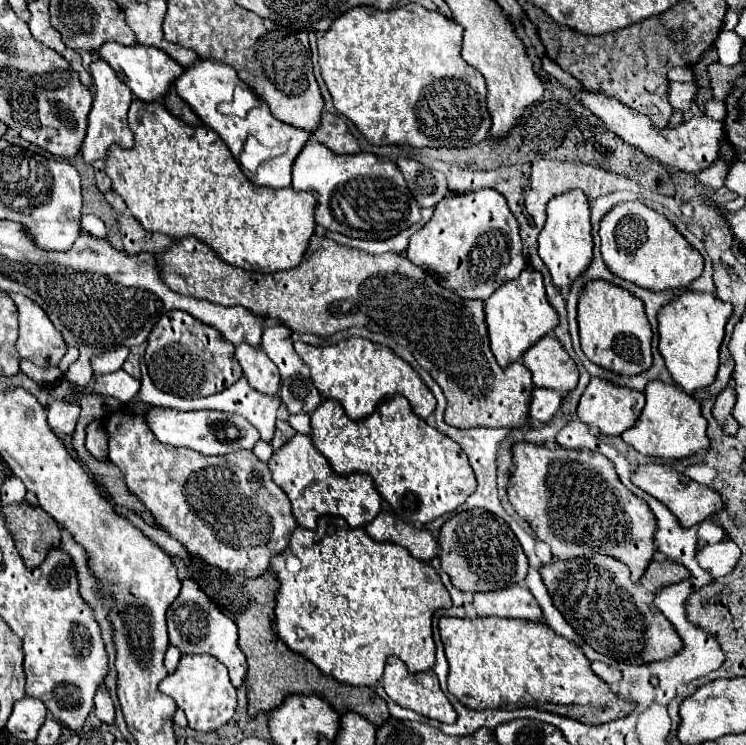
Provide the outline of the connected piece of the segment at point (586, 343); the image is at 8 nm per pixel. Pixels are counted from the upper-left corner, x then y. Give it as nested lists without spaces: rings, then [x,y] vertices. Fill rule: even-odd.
[[[606,280],[588,282],[578,294],[578,324],[584,354],[598,366],[618,374],[638,374],[652,366],[652,330],[640,298]]]

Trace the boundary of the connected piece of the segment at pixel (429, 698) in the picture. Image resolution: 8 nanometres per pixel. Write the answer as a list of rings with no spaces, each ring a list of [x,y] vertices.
[[[390,656],[388,662],[386,662],[384,676],[382,676],[382,686],[384,686],[386,694],[396,704],[400,704],[402,708],[410,708],[410,710],[418,712],[420,716],[426,716],[426,718],[432,718],[432,720],[438,720],[438,722],[444,722],[444,724],[452,724],[456,720],[456,710],[450,704],[450,700],[446,698],[446,694],[440,690],[440,684],[438,684],[436,674],[432,670],[412,674],[412,672],[406,670],[406,664],[400,658]]]

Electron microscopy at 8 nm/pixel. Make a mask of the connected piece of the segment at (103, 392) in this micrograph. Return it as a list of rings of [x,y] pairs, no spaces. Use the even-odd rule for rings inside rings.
[[[116,370],[112,374],[104,374],[104,376],[94,376],[90,380],[88,386],[82,388],[82,394],[86,392],[98,392],[100,396],[112,396],[120,402],[130,402],[140,390],[140,380],[132,378],[128,372],[124,370]]]

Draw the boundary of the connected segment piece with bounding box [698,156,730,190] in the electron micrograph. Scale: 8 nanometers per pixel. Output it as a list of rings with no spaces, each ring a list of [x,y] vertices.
[[[720,156],[720,160],[718,160],[716,164],[712,164],[712,168],[706,168],[704,172],[698,174],[698,180],[700,180],[704,186],[716,190],[716,188],[722,188],[722,186],[724,186],[724,178],[726,178],[728,170],[730,170],[728,160],[724,160],[724,158]]]

